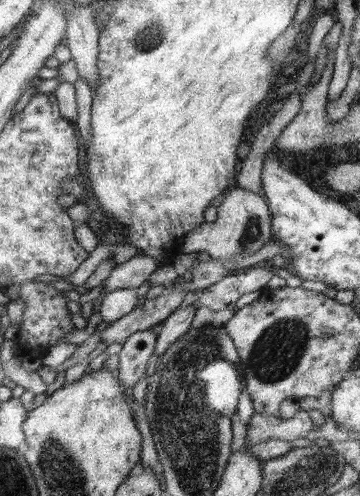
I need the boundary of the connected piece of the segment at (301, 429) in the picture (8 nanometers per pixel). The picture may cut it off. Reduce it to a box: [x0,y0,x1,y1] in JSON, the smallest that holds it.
[245,410,314,446]

